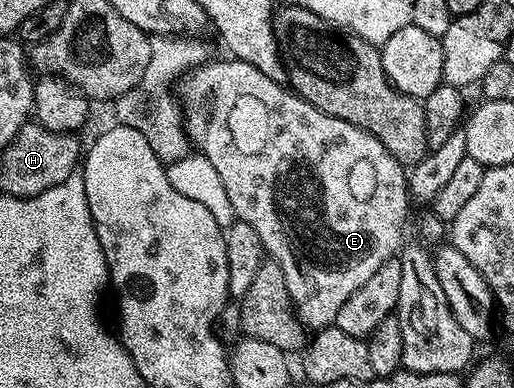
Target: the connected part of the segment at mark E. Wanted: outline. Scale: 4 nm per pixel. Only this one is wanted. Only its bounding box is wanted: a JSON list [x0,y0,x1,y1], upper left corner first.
[177,58,409,330]

